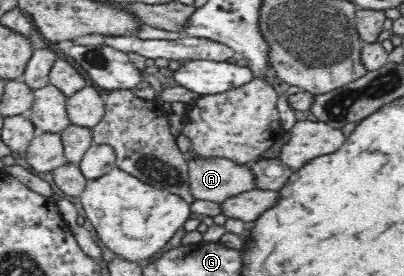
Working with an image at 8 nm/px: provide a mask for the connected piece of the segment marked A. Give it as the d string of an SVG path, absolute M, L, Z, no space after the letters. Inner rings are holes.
M197 157L188 162L191 194L197 200L225 202L228 198L256 188L256 176L249 164L237 164L221 157Z

